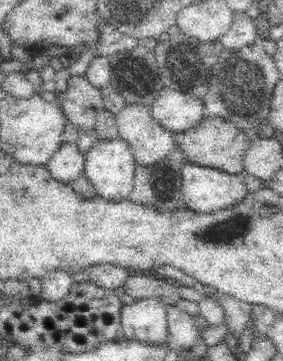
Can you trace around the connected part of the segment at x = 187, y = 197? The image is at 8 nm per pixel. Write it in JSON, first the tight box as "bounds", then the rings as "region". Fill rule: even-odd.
{"bounds":[182,161,248,211],"region":[[[187,161],[182,166],[182,205],[195,211],[219,210],[248,193],[244,176]]]}

